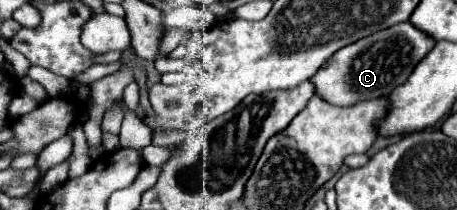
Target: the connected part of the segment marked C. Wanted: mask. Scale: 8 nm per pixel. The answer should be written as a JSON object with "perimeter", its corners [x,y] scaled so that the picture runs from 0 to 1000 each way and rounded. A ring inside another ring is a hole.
{"perimeter":[[[895,100],[816,157],[772,214],[759,214],[755,233],[742,233],[729,271],[720,271],[720,290],[711,290],[711,310],[702,310],[702,329],[681,367],[689,452],[737,510],[842,462],[895,376],[908,310],[947,233],[947,214],[952,195],[908,138]]]}

